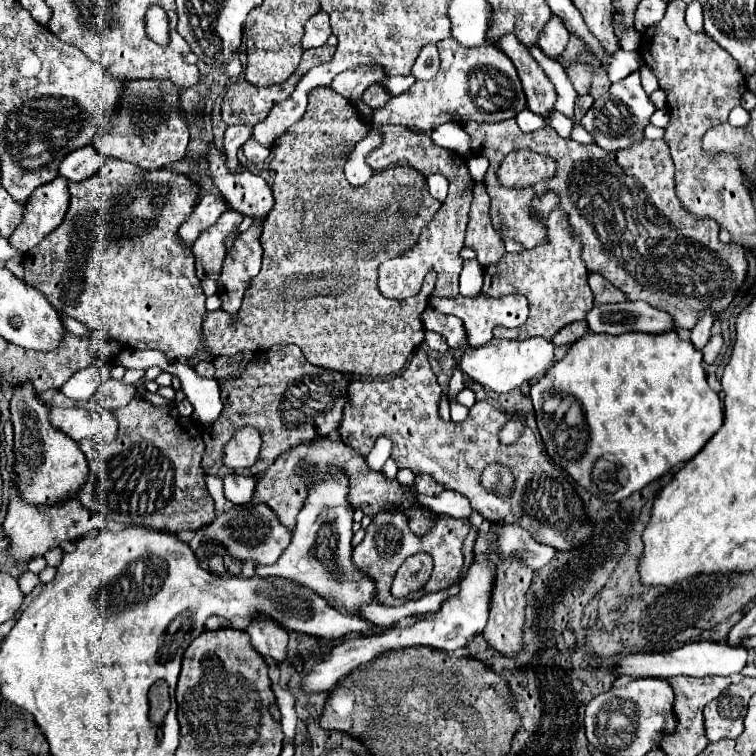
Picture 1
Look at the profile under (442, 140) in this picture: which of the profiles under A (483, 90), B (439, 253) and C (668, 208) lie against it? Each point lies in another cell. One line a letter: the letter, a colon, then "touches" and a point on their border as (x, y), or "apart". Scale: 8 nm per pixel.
A: touches (446, 122)
B: touches (445, 148)
C: touches (469, 136)

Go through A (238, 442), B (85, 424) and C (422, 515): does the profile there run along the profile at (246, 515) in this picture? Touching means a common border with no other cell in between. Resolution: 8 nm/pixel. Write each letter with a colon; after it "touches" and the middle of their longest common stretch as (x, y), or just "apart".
A: apart
B: apart
C: touches (274, 515)

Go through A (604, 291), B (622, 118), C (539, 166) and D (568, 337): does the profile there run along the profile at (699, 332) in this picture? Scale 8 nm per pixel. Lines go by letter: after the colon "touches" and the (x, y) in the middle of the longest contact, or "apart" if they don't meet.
A: apart
B: apart
C: apart
D: apart

